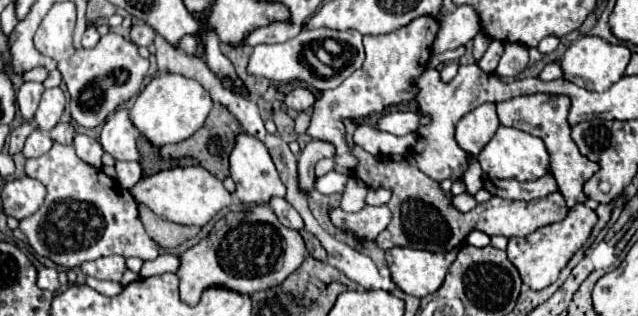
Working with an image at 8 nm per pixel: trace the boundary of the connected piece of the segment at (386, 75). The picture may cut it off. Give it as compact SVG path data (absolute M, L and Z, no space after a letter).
M420 16L406 24L404 28L398 28L394 32L382 34L382 36L364 36L364 52L366 60L360 70L350 74L338 88L326 90L320 100L314 104L312 122L308 128L308 136L312 140L330 142L336 146L334 156L334 170L344 176L352 176L358 166L358 158L352 154L352 148L348 148L345 138L345 127L342 120L346 118L360 118L374 112L382 112L390 104L400 104L412 100L416 96L416 88L412 88L412 80L420 76L420 72L426 70L426 64L432 54L432 40L436 38L438 22L430 16Z

